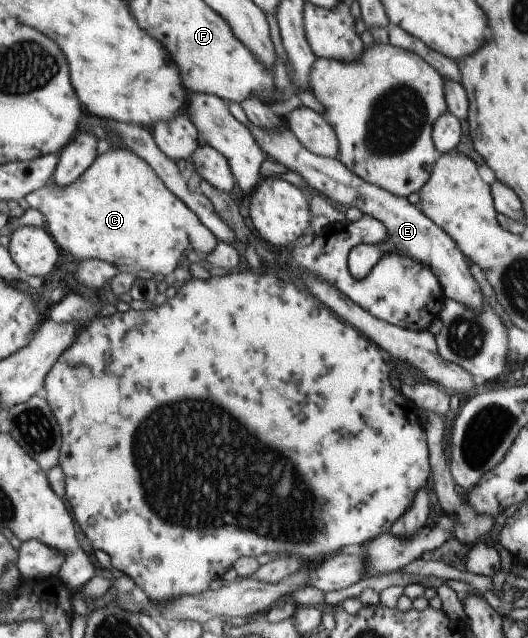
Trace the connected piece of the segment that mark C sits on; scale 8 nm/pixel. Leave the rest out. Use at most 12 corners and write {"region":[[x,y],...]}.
{"region":[[122,146],[24,194],[76,261],[172,273],[217,238]]}

